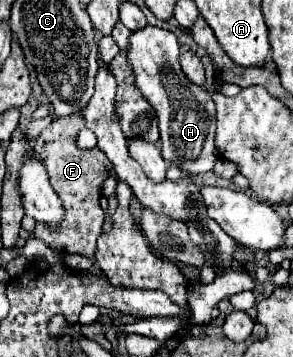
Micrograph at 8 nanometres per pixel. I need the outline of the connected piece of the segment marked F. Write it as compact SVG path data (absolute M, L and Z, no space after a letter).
M77 109L77 113L71 113L69 117L55 117L53 123L41 131L35 143L35 151L39 159L43 161L51 185L55 193L59 195L65 219L61 221L59 229L45 229L45 225L37 223L33 229L33 237L45 241L51 249L63 251L63 253L79 253L89 259L93 259L95 253L95 241L101 235L101 225L105 219L105 211L99 205L103 183L109 175L113 175L113 163L99 151L99 149L79 149L77 147L77 133L85 127L83 109Z

